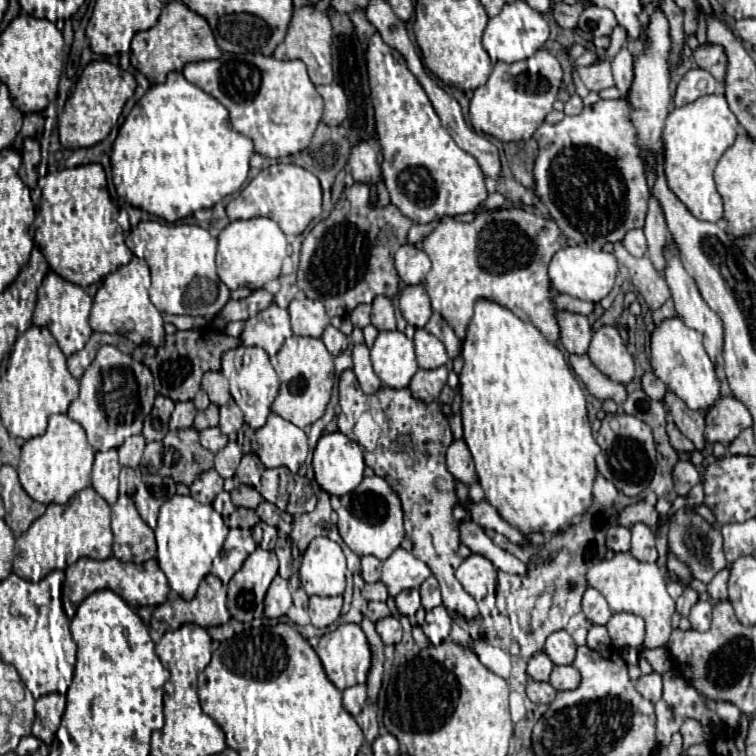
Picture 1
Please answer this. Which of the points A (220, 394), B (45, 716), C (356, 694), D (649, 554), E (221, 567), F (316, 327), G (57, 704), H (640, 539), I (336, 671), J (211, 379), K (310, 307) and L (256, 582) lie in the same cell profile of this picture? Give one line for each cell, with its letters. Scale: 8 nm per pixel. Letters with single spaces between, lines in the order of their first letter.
A J
B G
C
D H
E
F K
I
L

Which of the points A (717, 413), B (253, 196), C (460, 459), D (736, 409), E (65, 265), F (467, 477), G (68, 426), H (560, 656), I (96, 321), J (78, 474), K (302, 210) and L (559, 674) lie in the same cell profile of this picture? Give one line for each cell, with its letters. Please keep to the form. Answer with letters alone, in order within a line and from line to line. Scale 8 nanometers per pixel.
A D
B K
C F
E
G J
H
I
L

